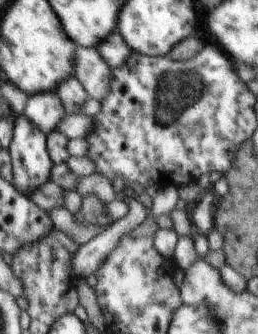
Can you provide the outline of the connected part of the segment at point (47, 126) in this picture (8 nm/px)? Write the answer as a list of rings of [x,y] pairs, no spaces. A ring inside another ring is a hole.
[[[56,92],[39,93],[29,96],[22,115],[44,135],[48,135],[66,114],[63,103]]]

